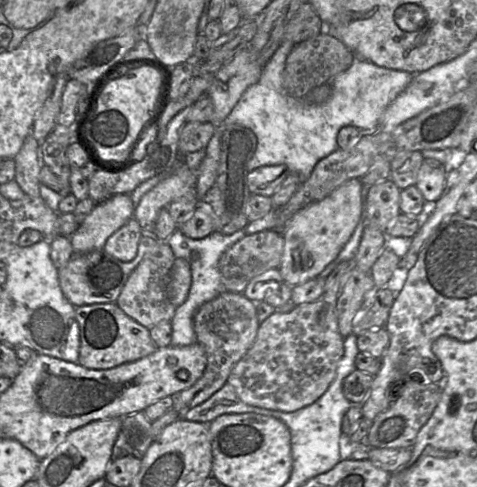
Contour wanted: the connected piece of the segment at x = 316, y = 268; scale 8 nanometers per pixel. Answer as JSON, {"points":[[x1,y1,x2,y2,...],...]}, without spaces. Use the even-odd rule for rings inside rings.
{"points":[[359,178,347,180,322,200,297,212,280,231,284,237,284,249,278,269,285,283,297,286,319,276,338,256,360,219,361,190]]}

